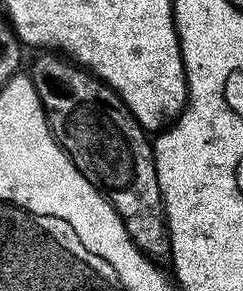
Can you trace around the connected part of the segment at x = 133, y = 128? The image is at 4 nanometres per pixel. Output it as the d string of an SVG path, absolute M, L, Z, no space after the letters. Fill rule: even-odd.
M41 54L33 64L31 79L39 98L43 102L49 130L57 140L57 145L71 158L73 165L95 186L119 214L131 242L154 262L168 261L173 255L169 241L169 221L165 218L165 203L157 177L157 157L155 144L150 133L134 118L131 110L121 101L121 95L111 90L92 72L78 66L61 54Z

